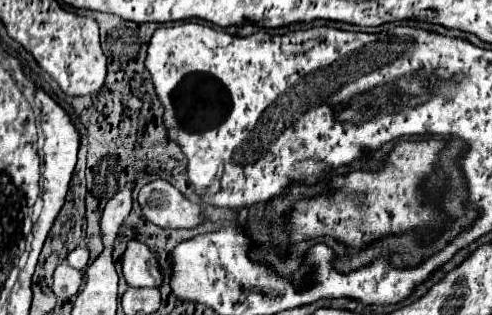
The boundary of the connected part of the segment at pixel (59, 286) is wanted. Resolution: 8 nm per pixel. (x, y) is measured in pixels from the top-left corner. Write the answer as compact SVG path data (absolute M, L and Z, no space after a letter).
M60 263L54 271L54 293L58 299L70 299L78 293L84 281L84 271L70 267L68 263Z

